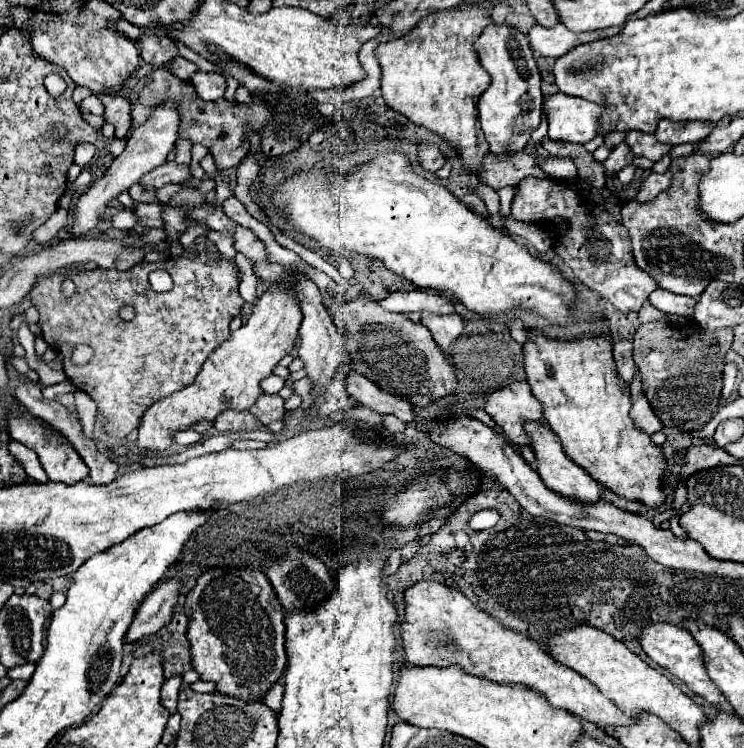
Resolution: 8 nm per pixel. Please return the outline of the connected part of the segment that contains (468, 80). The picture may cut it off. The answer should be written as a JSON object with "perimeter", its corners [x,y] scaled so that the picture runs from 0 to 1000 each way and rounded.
{"perimeter":[[[621,9],[583,15],[556,41],[511,57],[505,76],[513,90],[513,130],[519,140],[554,162],[591,180],[621,210],[634,234],[648,231],[648,210],[659,205],[642,162],[642,130],[659,114],[659,100],[642,84],[637,55],[661,25],[651,9]]]}

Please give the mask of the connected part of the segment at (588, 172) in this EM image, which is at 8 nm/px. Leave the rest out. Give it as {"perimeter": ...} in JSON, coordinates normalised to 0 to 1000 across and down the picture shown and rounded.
{"perimeter":[[[731,186],[728,197],[734,202],[739,202],[745,210],[763,210],[774,218],[777,223],[777,237],[790,242],[793,247],[804,247],[812,250],[815,237],[812,237],[812,223],[809,218],[801,218],[796,205],[790,205],[785,199],[785,194],[772,194],[772,191],[753,191],[753,189],[742,189],[742,186]]]}

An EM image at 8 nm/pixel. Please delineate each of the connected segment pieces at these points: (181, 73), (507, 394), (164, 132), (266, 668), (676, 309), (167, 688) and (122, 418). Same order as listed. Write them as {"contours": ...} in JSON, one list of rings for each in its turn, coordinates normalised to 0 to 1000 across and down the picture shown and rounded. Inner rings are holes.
{"contours":[[[[237,76],[226,90],[228,90],[228,95],[231,95],[239,106],[247,106],[247,108],[253,108],[253,106],[266,95],[266,90],[263,90],[261,84],[255,84],[253,79],[247,79],[247,76]]],[[[694,509],[683,517],[653,525],[651,549],[664,560],[675,579],[694,595],[710,595],[712,587],[704,579],[704,566],[726,563],[731,566],[728,541],[712,523],[707,509]]],[[[220,138],[215,140],[204,156],[188,167],[180,180],[169,189],[169,199],[164,202],[161,210],[153,213],[153,218],[142,226],[140,237],[137,239],[129,239],[126,247],[118,250],[116,258],[110,258],[105,266],[102,266],[102,279],[99,279],[99,303],[94,306],[97,314],[113,314],[113,311],[121,311],[129,298],[134,295],[134,287],[142,282],[145,271],[164,255],[172,255],[180,245],[185,245],[185,239],[210,226],[212,221],[218,221],[223,215],[223,207],[234,199],[234,191],[239,186],[239,148],[234,143],[234,138]]],[[[282,761],[266,771],[263,785],[250,795],[247,817],[253,830],[258,830],[250,852],[255,857],[258,892],[269,902],[269,910],[288,910],[290,924],[306,932],[355,937],[355,929],[374,913],[384,892],[382,817],[371,803],[360,771],[347,761]]],[[[882,386],[874,392],[874,405],[890,416],[890,418],[903,418],[903,421],[917,421],[927,424],[933,418],[933,408],[938,405],[938,397],[922,397],[922,394],[906,394],[892,386]]],[[[231,905],[226,908],[220,916],[218,916],[218,924],[215,924],[215,937],[218,943],[228,951],[228,956],[237,953],[237,937],[239,937],[239,921],[245,916],[245,908],[242,905]]],[[[269,320],[261,325],[261,333],[253,336],[247,333],[245,344],[212,349],[212,352],[199,352],[191,349],[180,354],[175,362],[145,362],[145,360],[126,360],[126,362],[110,362],[99,365],[94,373],[102,378],[102,394],[97,400],[89,400],[81,392],[81,381],[89,373],[89,365],[73,365],[65,370],[51,373],[51,378],[40,389],[40,400],[48,408],[54,418],[54,440],[59,456],[83,475],[86,485],[86,499],[97,509],[97,515],[108,523],[113,523],[118,531],[129,536],[132,552],[142,560],[140,576],[148,584],[167,587],[175,576],[180,576],[188,568],[188,560],[194,549],[215,536],[218,531],[242,523],[245,517],[255,515],[266,496],[272,493],[272,485],[277,477],[309,448],[309,429],[323,421],[323,413],[328,408],[328,400],[320,392],[320,376],[323,376],[323,362],[315,354],[315,349],[306,346],[293,346],[285,349],[282,338],[277,336],[277,322]],[[210,360],[220,360],[228,365],[234,381],[223,392],[210,392],[204,389],[199,378],[199,368]],[[177,408],[183,413],[183,426],[177,429],[164,429],[156,418],[161,410]],[[102,461],[121,461],[126,464],[126,475],[118,483],[118,488],[99,488],[97,485],[97,469]]]]}

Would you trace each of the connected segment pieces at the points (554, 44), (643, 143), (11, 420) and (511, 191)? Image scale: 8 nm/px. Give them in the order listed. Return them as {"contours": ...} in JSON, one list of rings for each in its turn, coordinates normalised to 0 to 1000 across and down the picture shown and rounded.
{"contours":[[[[753,31],[747,36],[742,36],[742,39],[728,36],[728,33],[718,33],[710,41],[710,55],[715,60],[718,74],[750,79],[753,74],[763,71],[774,60],[793,57],[793,55],[804,55],[804,52],[815,52],[815,49],[831,47],[833,41],[836,41],[836,36],[809,39],[809,41],[790,41],[790,44],[772,44],[772,41],[761,39]]],[[[844,175],[841,194],[847,194],[847,202],[852,207],[868,210],[874,215],[887,215],[901,202],[901,194],[892,194],[892,191],[882,189],[879,180],[868,180],[860,175]]],[[[22,536],[16,547],[11,547],[11,579],[13,579],[13,584],[19,590],[27,590],[38,600],[48,603],[65,640],[67,643],[83,643],[89,648],[99,648],[99,646],[105,646],[110,640],[118,640],[118,624],[110,616],[110,611],[105,611],[99,598],[78,576],[65,576],[56,566],[51,566],[51,560],[38,563],[35,557],[30,557],[35,552],[38,552],[38,547],[27,536]]],[[[681,249],[671,253],[669,261],[672,265],[672,286],[684,289],[687,286],[687,274],[692,261],[692,250]]]]}

